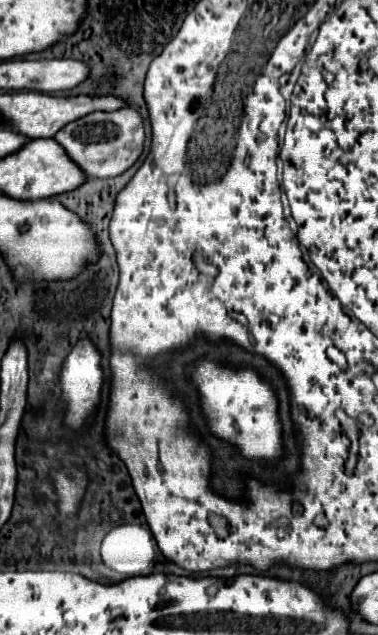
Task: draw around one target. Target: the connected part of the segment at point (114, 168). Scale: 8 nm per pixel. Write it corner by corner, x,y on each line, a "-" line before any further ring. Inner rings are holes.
133,108
113,112
91,112
61,128
53,140
63,146
67,156
85,172
87,178
113,178
123,174
141,156
145,128
141,116

